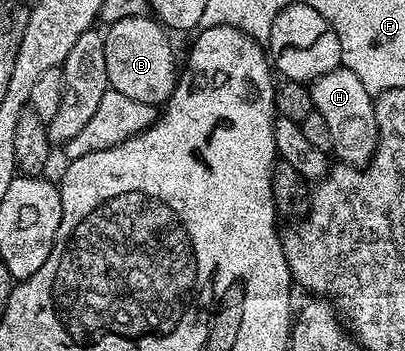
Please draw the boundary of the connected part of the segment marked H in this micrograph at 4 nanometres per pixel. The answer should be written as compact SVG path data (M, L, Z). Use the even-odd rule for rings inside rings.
M342 65L333 68L329 73L317 77L310 84L314 111L325 117L329 124L329 133L333 133L333 152L340 164L348 167L366 167L375 155L375 147L379 144L379 130L375 116L375 100L357 73L353 73Z

